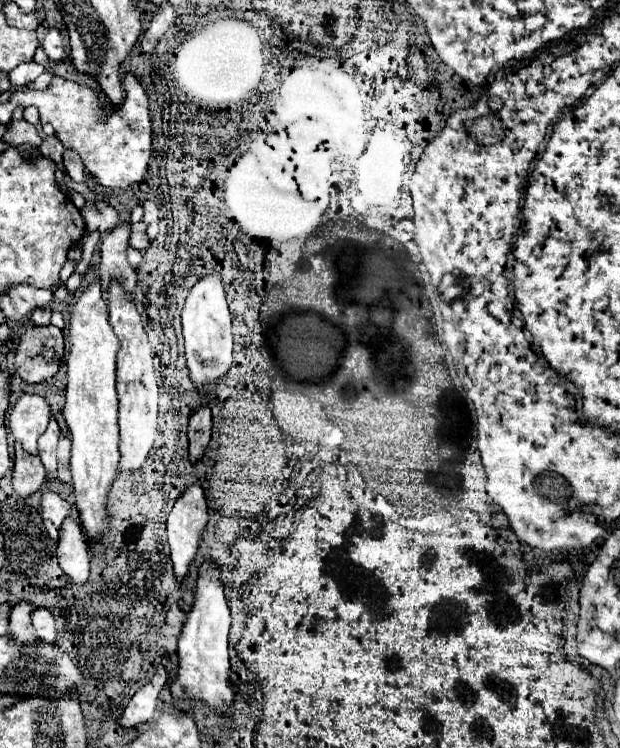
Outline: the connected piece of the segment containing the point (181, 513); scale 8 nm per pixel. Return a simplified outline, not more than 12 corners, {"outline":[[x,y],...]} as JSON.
{"outline":[[199,481],[177,497],[167,537],[177,579],[187,575],[207,523]]}

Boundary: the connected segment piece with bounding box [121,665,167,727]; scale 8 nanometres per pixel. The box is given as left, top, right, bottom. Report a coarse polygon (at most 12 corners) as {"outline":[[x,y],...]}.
{"outline":[[165,665],[131,697],[121,725],[135,727],[153,717],[167,681]]}

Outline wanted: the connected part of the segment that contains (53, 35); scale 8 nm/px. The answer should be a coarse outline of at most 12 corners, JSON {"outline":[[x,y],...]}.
{"outline":[[47,29],[43,49],[51,61],[65,57],[61,31]]}

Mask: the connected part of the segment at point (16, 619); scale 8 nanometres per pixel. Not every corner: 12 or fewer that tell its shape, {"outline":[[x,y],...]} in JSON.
{"outline":[[19,603],[11,609],[9,635],[15,645],[37,645],[31,625],[35,605]]}

